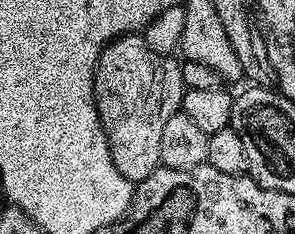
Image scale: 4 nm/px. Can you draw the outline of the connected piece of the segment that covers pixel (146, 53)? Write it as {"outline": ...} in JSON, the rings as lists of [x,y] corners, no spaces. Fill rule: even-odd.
{"outline":[[[144,35],[118,36],[99,54],[93,79],[93,97],[105,137],[123,178],[139,182],[161,167],[159,145],[171,114],[181,111],[186,86],[181,64],[173,56],[155,54]]]}

